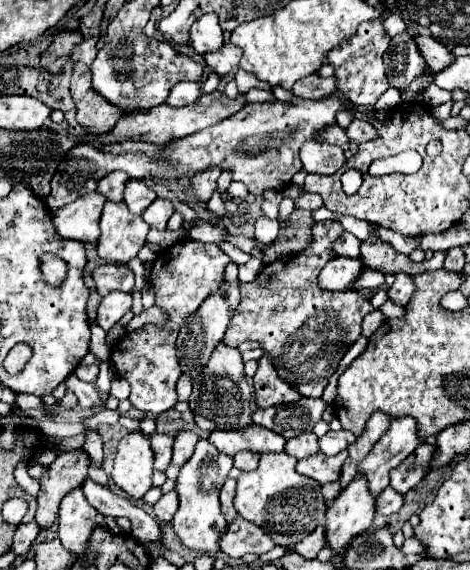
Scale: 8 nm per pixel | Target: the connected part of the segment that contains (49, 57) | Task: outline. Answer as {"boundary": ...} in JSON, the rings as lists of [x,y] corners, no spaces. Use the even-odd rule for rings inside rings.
{"boundary":[[[61,31],[55,35],[53,43],[47,47],[47,51],[41,55],[41,67],[49,73],[61,73],[65,61],[71,55],[71,49],[79,45],[81,33],[79,31]]]}

